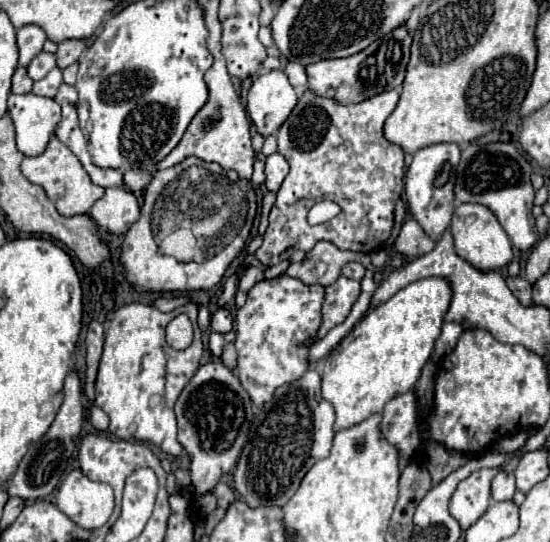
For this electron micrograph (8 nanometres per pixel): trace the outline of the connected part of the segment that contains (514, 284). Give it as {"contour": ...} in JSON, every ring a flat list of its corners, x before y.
{"contour":[[515,276,515,278,507,278,507,286,509,290,517,296,517,300,523,304,523,306,533,306,531,302,531,284,521,278,521,276]]}

